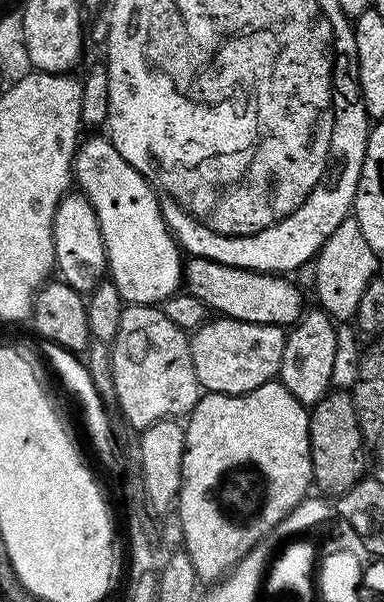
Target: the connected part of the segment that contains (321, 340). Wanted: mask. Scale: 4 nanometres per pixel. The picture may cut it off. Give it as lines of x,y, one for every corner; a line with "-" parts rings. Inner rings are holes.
321,307
307,308
286,334
284,359
278,377
283,387
307,407
318,404
321,397
331,392
330,380
334,377
334,364
338,361
338,333
336,322

